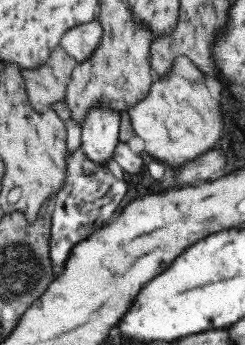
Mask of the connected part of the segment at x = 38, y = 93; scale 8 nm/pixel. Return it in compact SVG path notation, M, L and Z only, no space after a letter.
M55 47L53 53L41 65L33 69L23 68L20 70L28 102L37 113L49 110L49 105L56 101L63 101L66 83L75 65L77 62L69 55L65 55L61 47Z

